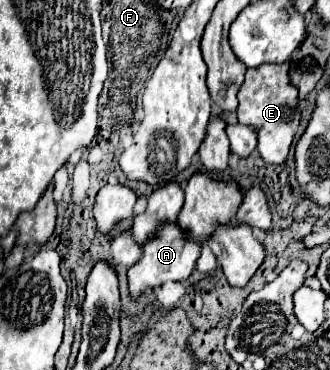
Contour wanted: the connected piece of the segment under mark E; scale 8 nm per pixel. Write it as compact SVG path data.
M288 61L280 65L260 65L246 71L246 79L238 91L238 121L252 125L258 133L258 151L268 165L284 165L300 125L298 91L288 79Z

